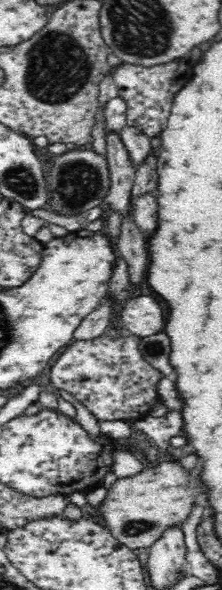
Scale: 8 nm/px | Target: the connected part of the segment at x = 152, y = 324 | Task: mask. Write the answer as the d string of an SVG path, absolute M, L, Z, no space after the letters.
M138 296L124 304L122 314L118 316L122 326L134 336L150 337L162 330L164 314L158 302L152 296Z

